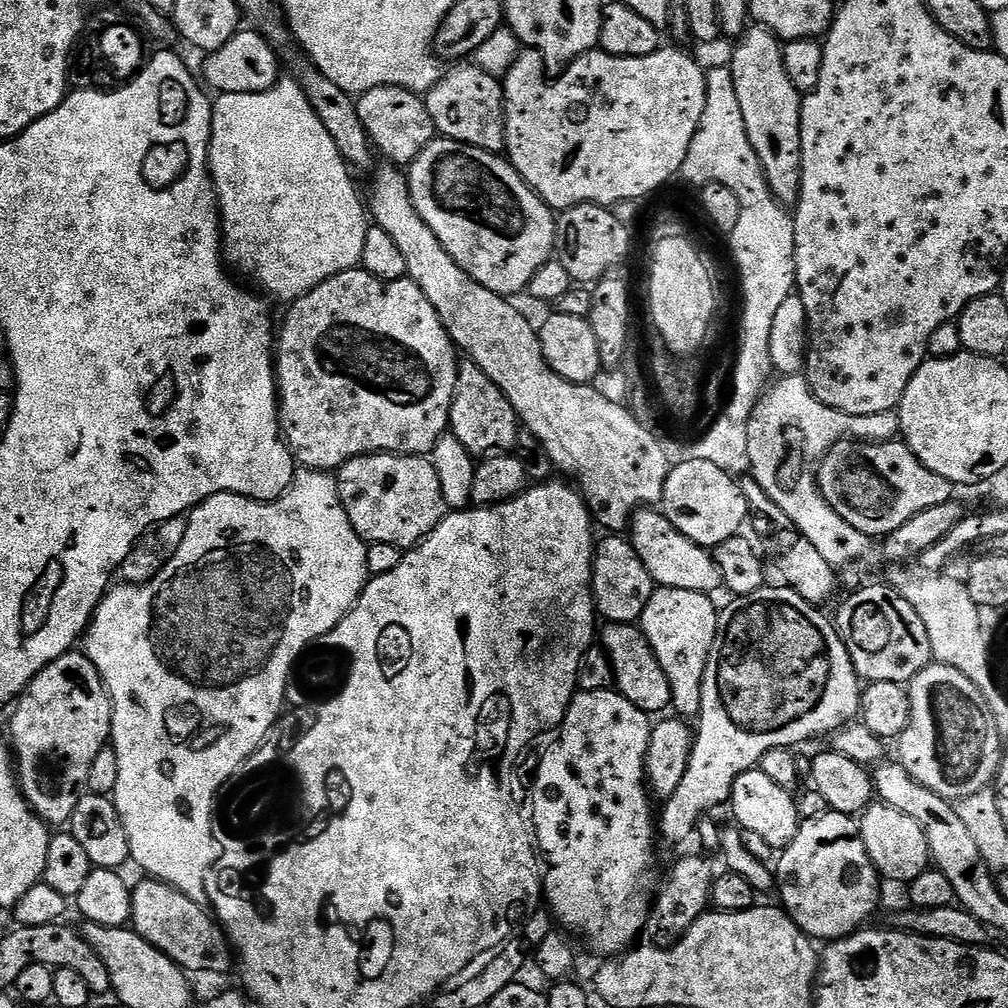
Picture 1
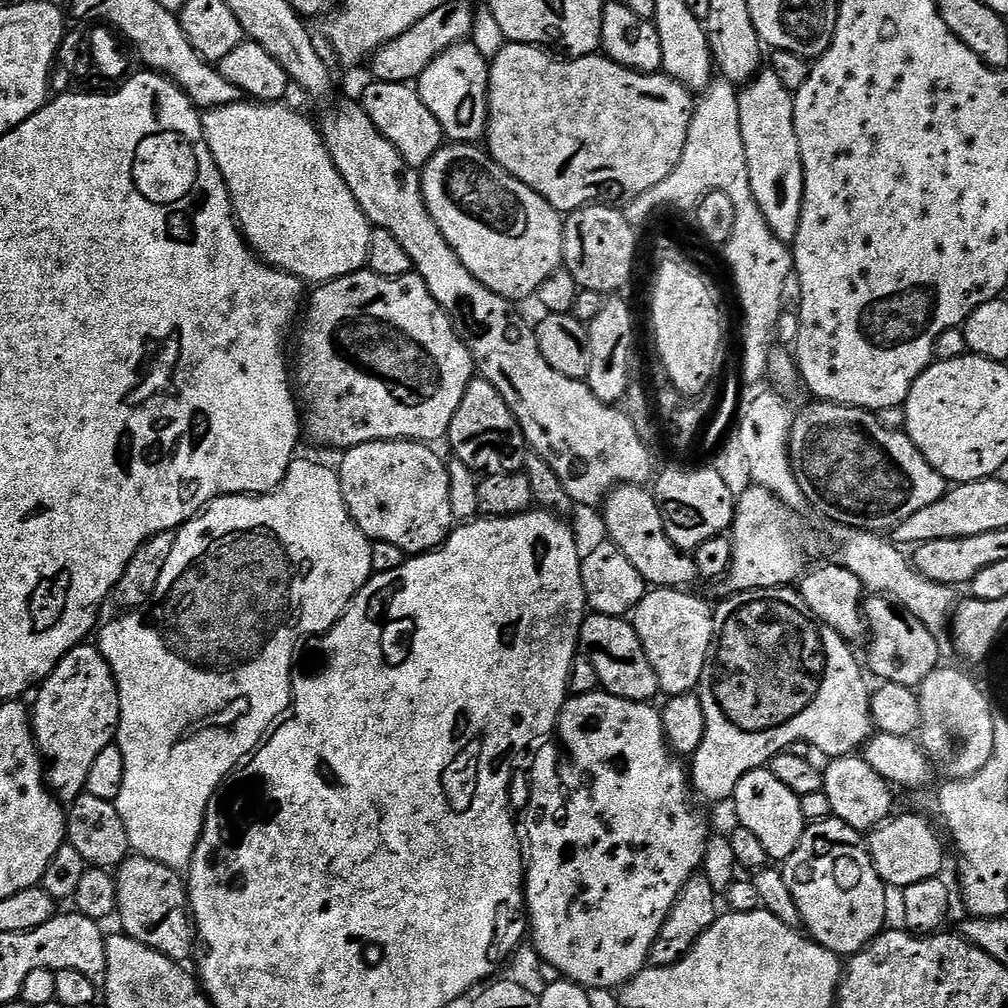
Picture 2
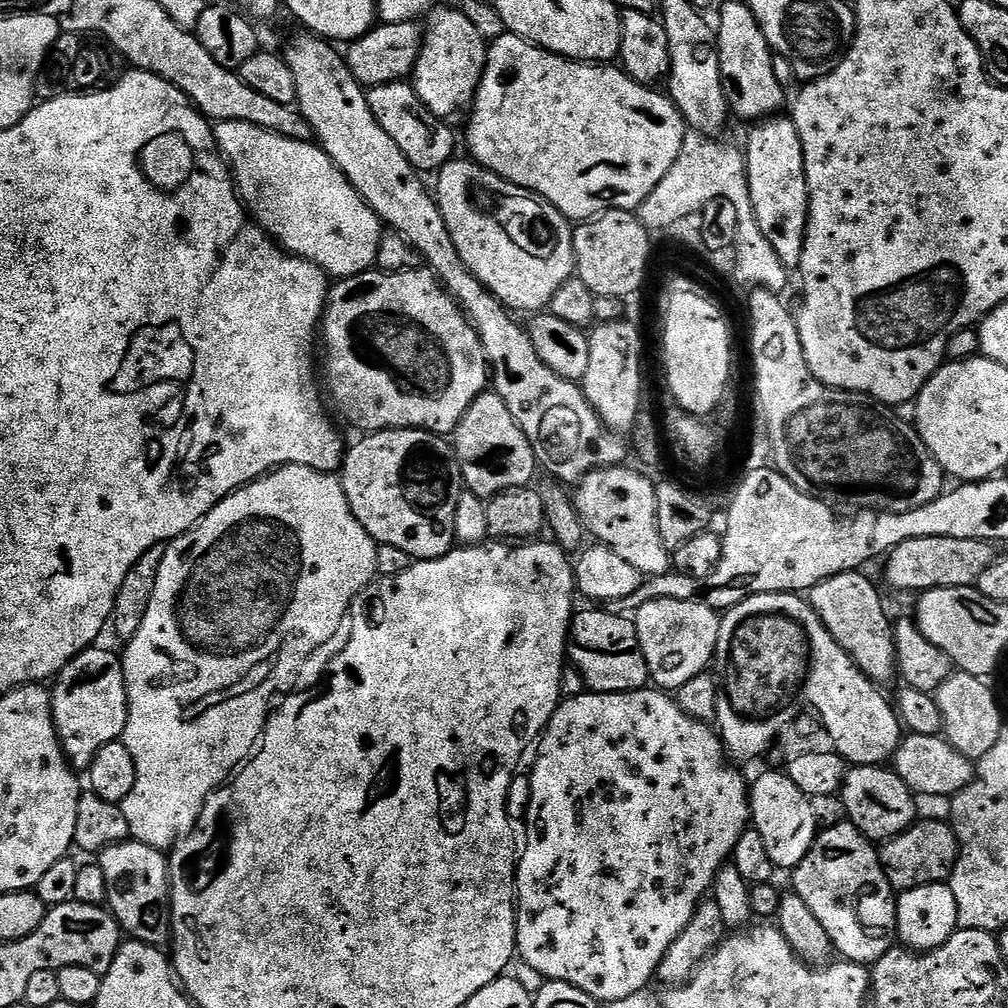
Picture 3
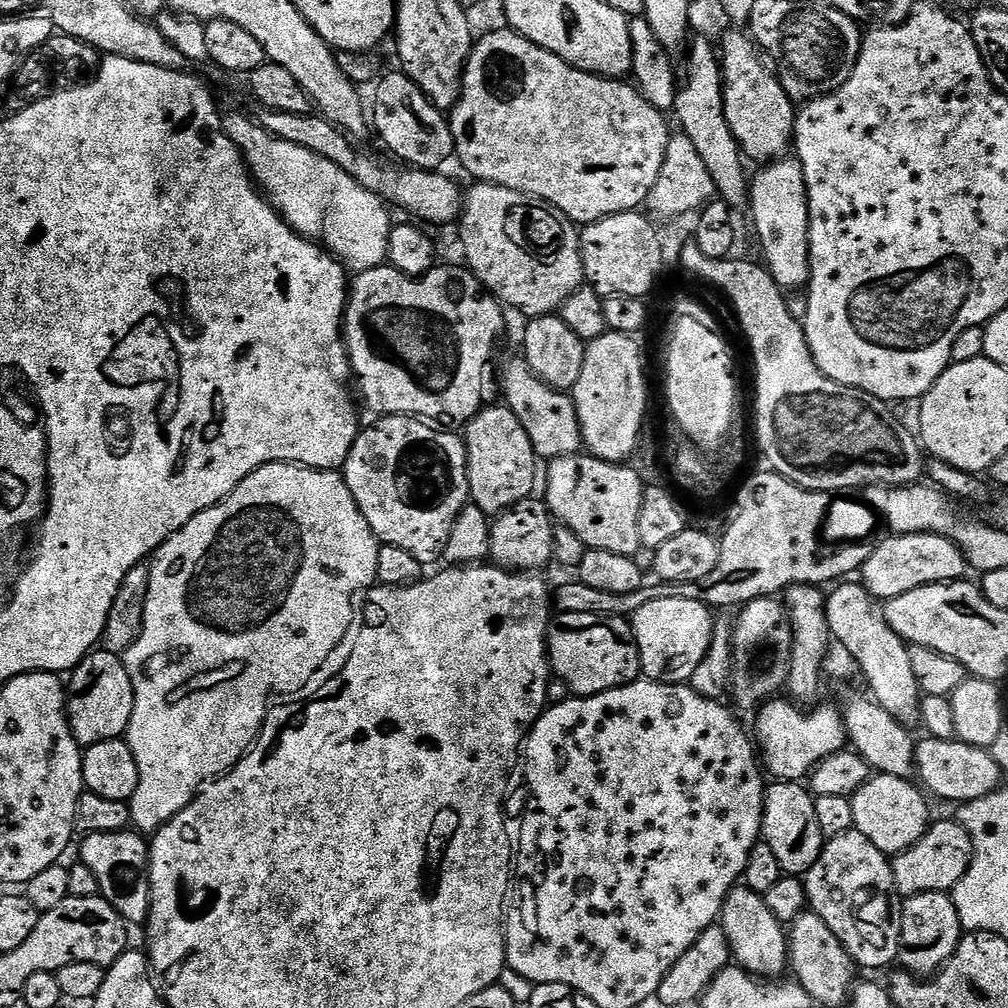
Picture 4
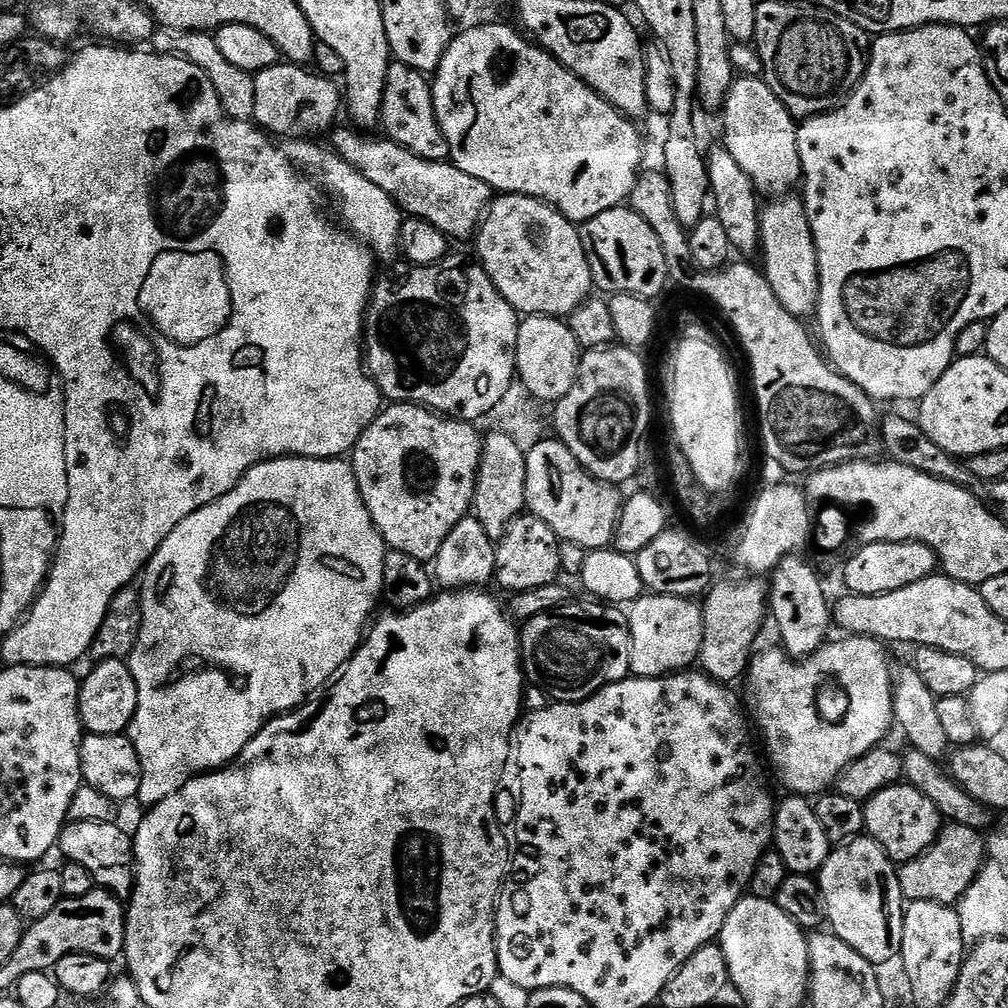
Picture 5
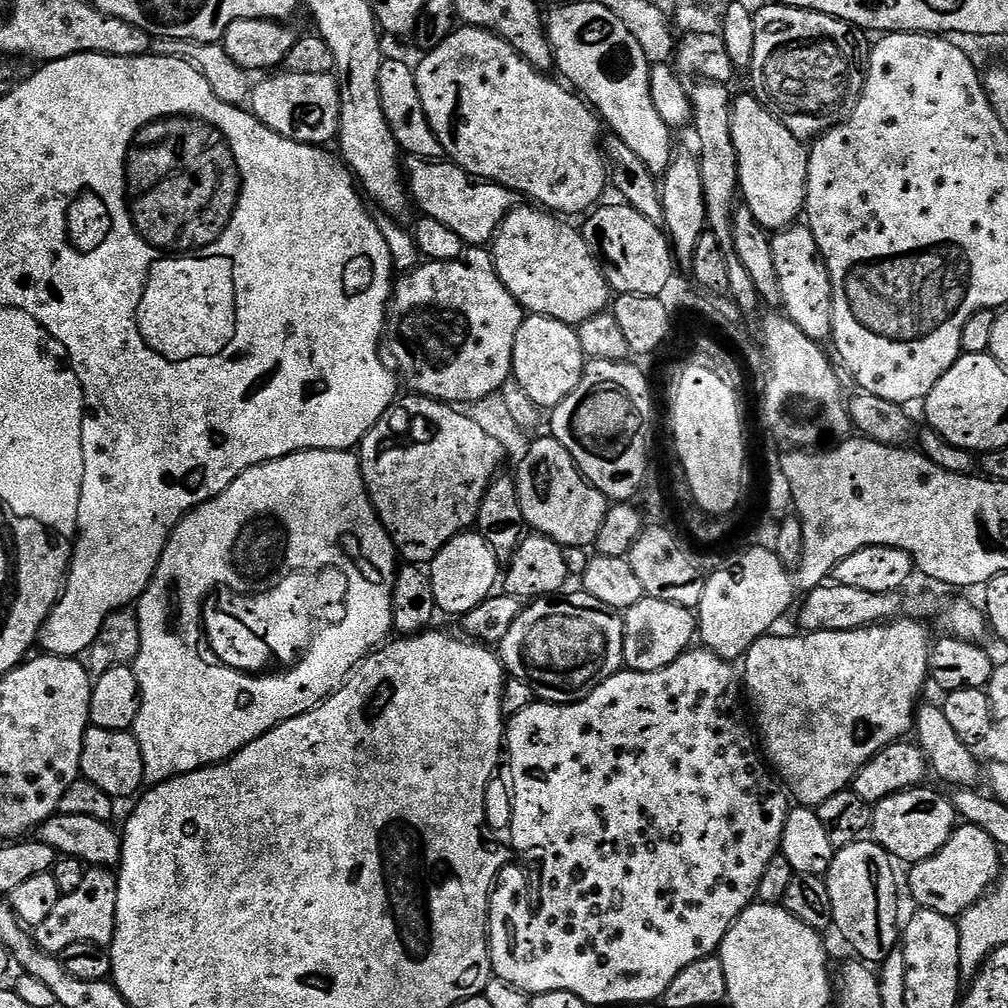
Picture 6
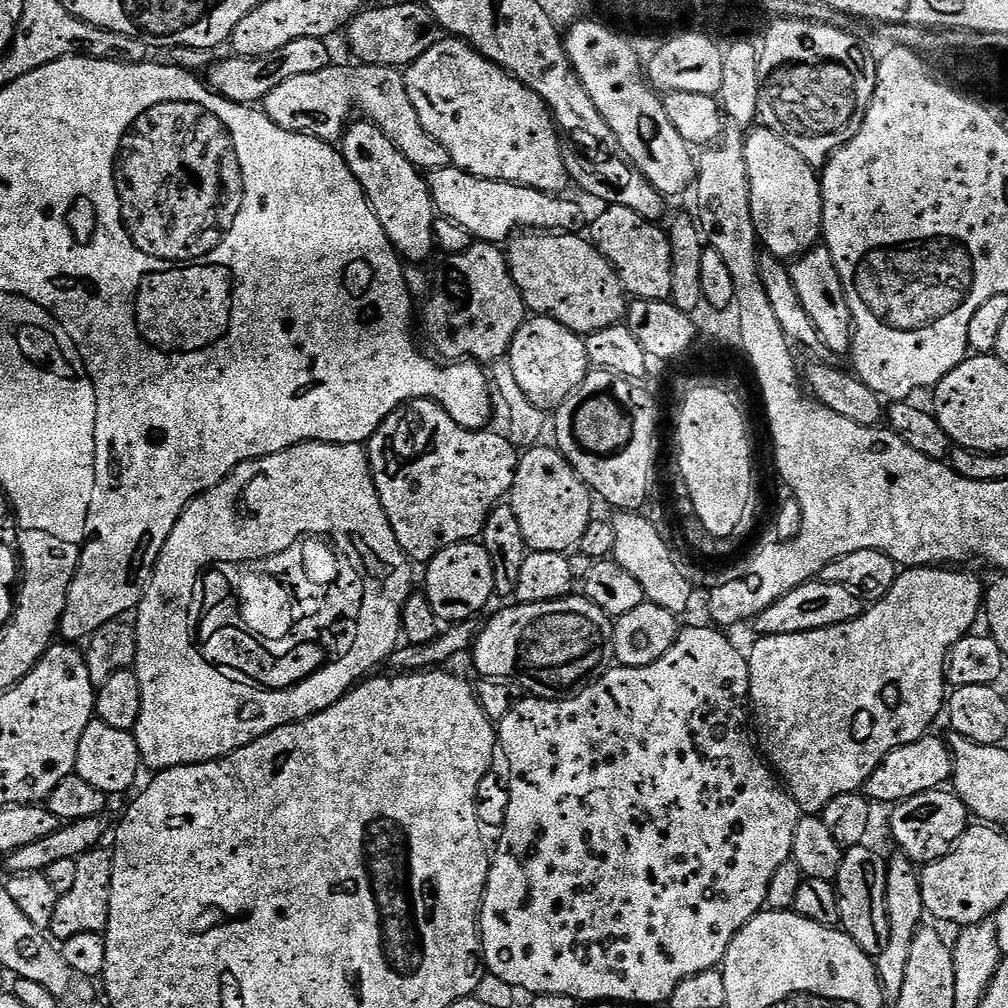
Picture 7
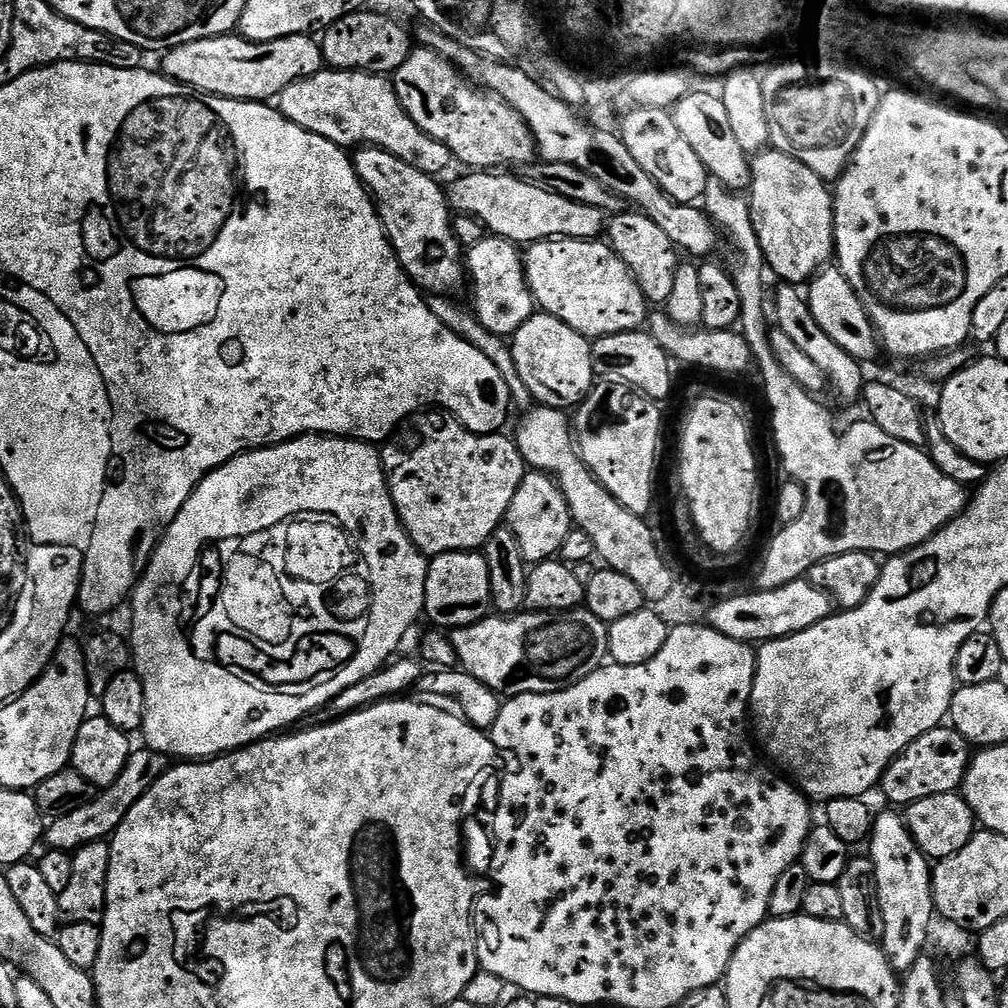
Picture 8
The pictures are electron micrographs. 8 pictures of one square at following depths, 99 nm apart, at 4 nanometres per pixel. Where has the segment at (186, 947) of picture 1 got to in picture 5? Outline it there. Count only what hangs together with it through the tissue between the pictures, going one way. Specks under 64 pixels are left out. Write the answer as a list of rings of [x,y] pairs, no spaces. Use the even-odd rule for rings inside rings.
[[[74,822],[65,824],[58,852],[64,855],[63,859],[69,864],[77,864],[90,873],[90,878],[94,878],[97,889],[112,893],[117,898],[131,897],[132,888],[136,885],[136,855],[132,849],[133,837],[128,836],[120,829],[119,823],[111,824],[110,822]]]

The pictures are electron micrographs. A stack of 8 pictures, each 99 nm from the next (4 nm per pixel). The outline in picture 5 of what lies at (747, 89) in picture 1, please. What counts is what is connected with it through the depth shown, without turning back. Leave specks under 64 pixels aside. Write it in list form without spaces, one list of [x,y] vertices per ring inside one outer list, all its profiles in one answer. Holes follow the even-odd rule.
[[[799,195],[772,198],[763,205],[760,214],[760,252],[764,256],[762,271],[770,282],[770,290],[774,290],[774,298],[782,302],[791,316],[811,317],[816,311],[820,293],[820,275],[810,222]]]

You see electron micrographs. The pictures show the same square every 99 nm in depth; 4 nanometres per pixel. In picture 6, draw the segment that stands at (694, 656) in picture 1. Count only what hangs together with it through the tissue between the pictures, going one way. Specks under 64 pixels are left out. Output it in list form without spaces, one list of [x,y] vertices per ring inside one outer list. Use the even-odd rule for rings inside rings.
[[[645,598],[626,609],[623,617],[624,662],[634,672],[653,672],[670,666],[670,662],[693,647],[698,636],[698,620],[693,609],[674,602]]]

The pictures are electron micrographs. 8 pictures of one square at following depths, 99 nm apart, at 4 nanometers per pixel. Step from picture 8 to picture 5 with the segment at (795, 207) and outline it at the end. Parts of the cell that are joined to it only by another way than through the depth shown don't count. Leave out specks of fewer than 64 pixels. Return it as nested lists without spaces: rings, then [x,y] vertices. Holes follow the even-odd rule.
[[[740,76],[733,79],[724,99],[723,147],[746,170],[757,193],[764,198],[787,196],[801,183],[800,155],[798,154],[797,117],[789,114],[786,106],[778,102],[778,94],[770,90],[763,79]]]

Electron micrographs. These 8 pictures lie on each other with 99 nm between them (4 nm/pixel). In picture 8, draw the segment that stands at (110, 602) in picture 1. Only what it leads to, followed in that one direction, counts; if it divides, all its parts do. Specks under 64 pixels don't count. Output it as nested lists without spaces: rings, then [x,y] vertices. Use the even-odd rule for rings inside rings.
[[[319,434],[298,436],[285,444],[249,450],[209,472],[190,494],[148,562],[149,573],[160,576],[163,572],[176,572],[176,576],[162,577],[156,584],[157,590],[164,592],[160,604],[148,596],[142,597],[132,620],[130,652],[134,657],[135,671],[146,690],[143,743],[169,758],[180,756],[176,758],[184,762],[203,762],[291,729],[296,726],[291,724],[298,723],[303,716],[304,719],[311,717],[323,704],[330,702],[330,698],[342,694],[346,686],[362,682],[362,678],[380,671],[386,662],[393,659],[392,651],[403,642],[412,623],[421,619],[428,566],[424,553],[413,546],[412,539],[400,524],[400,515],[388,489],[381,453],[365,441]],[[208,540],[220,540],[220,544],[224,544],[224,548],[220,548],[220,560],[224,560],[224,564],[216,564],[214,568],[220,568],[220,572],[212,572],[212,576],[204,576],[204,564],[200,564],[200,560],[204,560],[200,548],[208,548]],[[256,552],[260,552],[260,572],[264,572],[264,580],[256,580]],[[204,580],[220,580],[220,592],[212,592]]]

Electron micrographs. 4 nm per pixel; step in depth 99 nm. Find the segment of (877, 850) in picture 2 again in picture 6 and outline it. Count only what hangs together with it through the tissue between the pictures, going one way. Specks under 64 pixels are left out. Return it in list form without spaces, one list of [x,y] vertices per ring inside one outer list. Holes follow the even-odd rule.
[[[961,823],[950,834],[946,846],[942,846],[942,850],[938,850],[938,854],[934,854],[925,860],[919,860],[917,864],[911,865],[907,869],[908,892],[917,900],[917,905],[920,908],[959,918],[966,909],[974,906],[974,902],[981,900],[1000,879],[1002,875],[1000,856],[1002,856],[1001,848],[994,842],[994,838],[990,838],[990,834],[986,834],[986,830],[982,830],[973,824]]]

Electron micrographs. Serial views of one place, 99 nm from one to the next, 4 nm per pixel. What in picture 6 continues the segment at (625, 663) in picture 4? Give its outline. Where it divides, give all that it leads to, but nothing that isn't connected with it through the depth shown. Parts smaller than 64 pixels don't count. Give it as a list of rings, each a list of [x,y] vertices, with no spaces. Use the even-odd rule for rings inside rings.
[[[569,591],[551,598],[536,598],[514,618],[514,622],[498,645],[498,655],[504,671],[511,679],[526,682],[537,701],[549,704],[577,704],[602,682],[625,667],[624,617],[619,611],[607,608],[598,598],[586,591]]]

